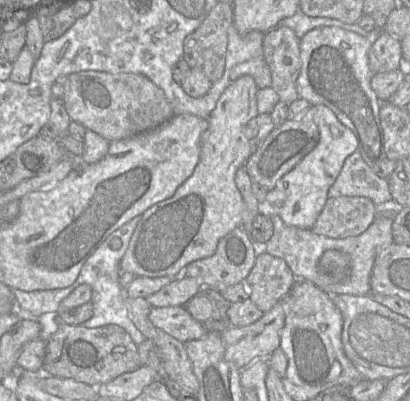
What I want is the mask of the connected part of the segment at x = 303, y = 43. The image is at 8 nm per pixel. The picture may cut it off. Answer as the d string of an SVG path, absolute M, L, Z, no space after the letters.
M335 26L318 27L307 32L300 40L301 69L296 81L299 98L307 100L311 106L324 105L336 115L338 120L355 135L358 141L358 150L371 168L384 160L384 135L380 123L381 102L371 88L371 79L374 75L368 59L371 41L355 32Z

